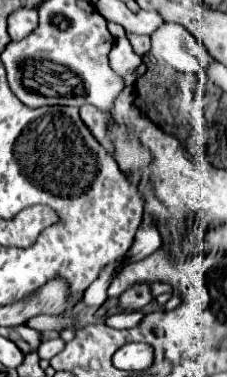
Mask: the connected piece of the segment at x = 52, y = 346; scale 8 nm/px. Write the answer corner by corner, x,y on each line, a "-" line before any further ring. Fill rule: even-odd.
54,337
54,339
42,341
42,345
40,345
40,349
38,349
38,355
40,355
40,359
52,359
52,357
58,355
62,349
64,349
64,341
62,341
60,337

